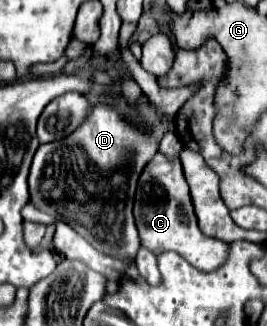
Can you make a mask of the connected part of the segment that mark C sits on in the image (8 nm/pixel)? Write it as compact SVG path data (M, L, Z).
M160 151L152 157L140 175L134 201L134 217L140 233L140 245L144 245L154 255L160 255L162 251L176 251L188 263L206 273L216 269L218 263L222 265L228 255L228 243L206 237L200 231L180 161L166 159Z

